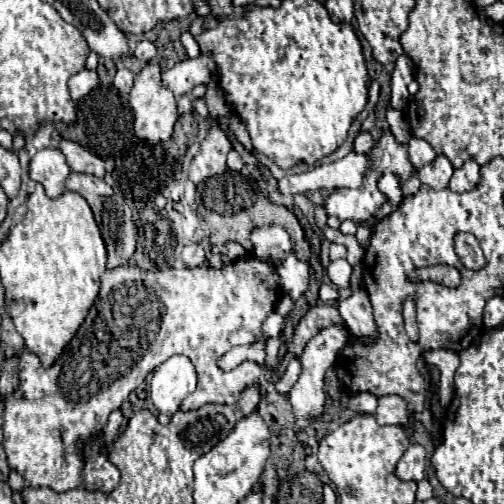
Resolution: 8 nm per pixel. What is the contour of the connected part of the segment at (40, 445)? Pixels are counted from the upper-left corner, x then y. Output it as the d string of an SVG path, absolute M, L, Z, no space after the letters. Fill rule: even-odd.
M280 226L256 228L252 240L254 252L222 270L202 264L198 268L168 268L156 272L138 272L136 268L106 272L94 304L96 316L80 326L52 368L44 368L32 352L20 356L20 388L6 398L4 406L2 446L8 456L8 466L28 480L32 488L52 488L56 492L78 488L82 484L80 440L102 432L110 412L122 406L128 394L144 382L148 372L174 354L188 356L196 366L198 377L196 390L182 402L182 410L196 410L204 404L236 404L248 386L258 384L264 370L256 362L244 361L230 372L224 372L216 364L230 348L252 344L260 338L262 322L274 310L281 295L274 260L276 266L282 264L292 250L288 232ZM112 292L122 292L122 304L126 302L124 312L132 312L130 318L126 316L118 324L114 314L110 314Z

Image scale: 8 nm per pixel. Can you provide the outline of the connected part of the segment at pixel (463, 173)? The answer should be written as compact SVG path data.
M468 160L468 164L464 164L462 168L454 170L452 178L450 178L450 190L452 192L468 192L474 190L480 184L480 166L474 160Z

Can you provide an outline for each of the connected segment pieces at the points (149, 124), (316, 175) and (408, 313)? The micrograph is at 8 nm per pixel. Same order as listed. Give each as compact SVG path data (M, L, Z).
M162 62L160 64L148 64L142 72L138 72L136 78L134 78L134 88L130 92L130 100L128 100L130 108L132 108L132 114L134 114L134 134L140 140L148 140L152 144L170 140L172 128L178 120L176 100L174 100L172 92L168 92L162 86L160 72L162 72Z
M350 152L334 164L322 164L310 168L304 174L292 174L278 182L282 194L316 192L316 190L338 190L338 188L360 188L364 172L370 168L372 160L368 154Z
M414 300L404 302L404 322L406 322L406 332L410 340L418 340L418 326L416 326L416 304Z

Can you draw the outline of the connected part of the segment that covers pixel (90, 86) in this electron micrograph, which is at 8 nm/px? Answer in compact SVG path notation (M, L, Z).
M84 68L82 72L74 74L70 80L68 80L68 88L70 88L70 94L74 100L80 100L84 98L88 92L92 92L94 88L98 86L98 74L94 70L88 70Z

